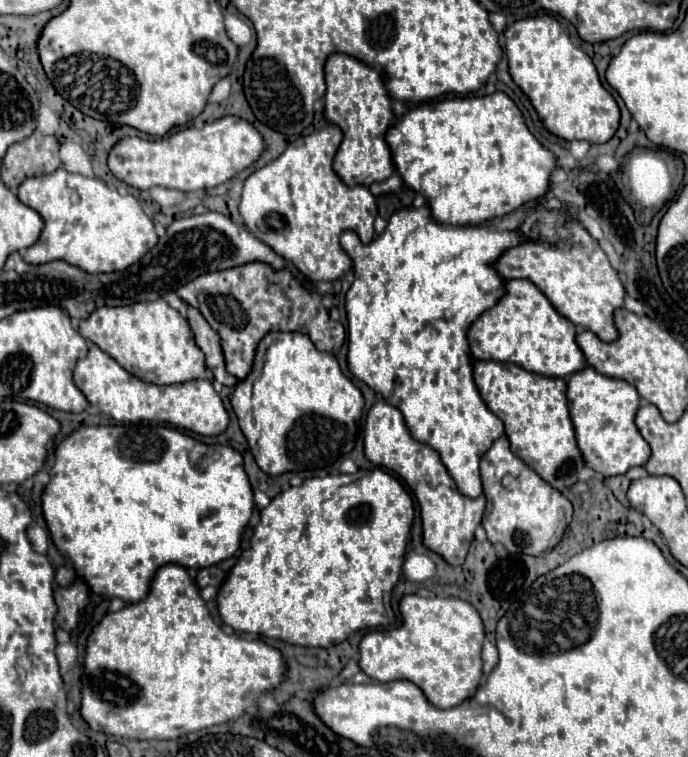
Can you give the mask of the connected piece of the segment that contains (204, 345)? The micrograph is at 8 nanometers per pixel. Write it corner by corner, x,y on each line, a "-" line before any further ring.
188,306
188,322
196,336
196,344
206,354
206,366
212,370
214,378
224,386
236,386
238,380
232,374
228,374
224,366
220,336
210,328
210,324
204,320
200,310
196,310
194,306

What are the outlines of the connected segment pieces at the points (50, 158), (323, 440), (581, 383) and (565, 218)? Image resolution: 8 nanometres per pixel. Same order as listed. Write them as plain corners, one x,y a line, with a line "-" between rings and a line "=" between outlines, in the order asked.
36,130
8,148
2,160
2,180
8,188
18,188
26,178
54,172
60,166
56,136
44,136
=
272,332
276,338
266,350
266,360
258,376
242,380
232,394
232,408
238,416
240,428
250,444
258,466
276,476
284,472
318,472
332,466
342,456
350,454
356,444
358,422
364,408
362,392
340,370
338,360
320,352
312,340
302,332
=
586,366
568,380
568,406
580,452
592,470
602,476
618,476
650,460
650,446
634,424
640,396
628,382
604,376
592,370
592,366
=
566,210
534,212
520,228
532,242
510,248
498,258
496,268
500,276
506,280
522,278
534,282
564,318
594,332
604,342
614,342
618,338
614,310
624,306
626,290
600,244

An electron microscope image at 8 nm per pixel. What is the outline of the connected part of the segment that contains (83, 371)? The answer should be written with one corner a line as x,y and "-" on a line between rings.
94,344
90,346
88,356
78,360
74,368
74,384
92,406
98,406
116,422
166,422
202,436
216,436
228,428
228,412
210,380
190,380
170,386
148,384
126,372
112,356

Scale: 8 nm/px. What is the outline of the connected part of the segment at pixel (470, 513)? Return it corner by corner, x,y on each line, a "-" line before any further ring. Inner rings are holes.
376,402
368,416
366,416
366,430
364,430
364,452
366,458
382,468
404,478
404,482
412,488
422,516
424,528
424,544
440,554
448,564
458,566
464,562
470,542
474,540
474,530
482,522
486,498
484,494
478,498
464,496
452,476
448,474
446,466
440,460
440,454
430,446
412,438
404,416
398,408
390,406
388,402

